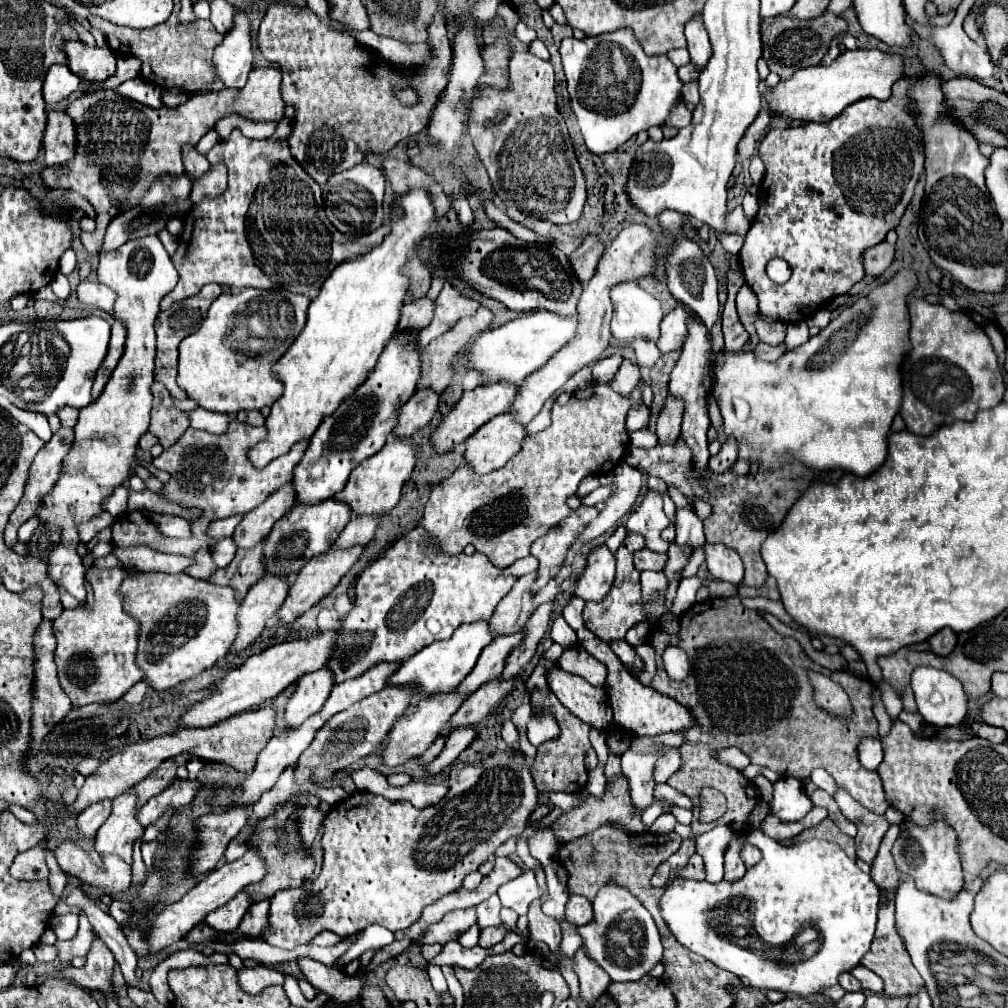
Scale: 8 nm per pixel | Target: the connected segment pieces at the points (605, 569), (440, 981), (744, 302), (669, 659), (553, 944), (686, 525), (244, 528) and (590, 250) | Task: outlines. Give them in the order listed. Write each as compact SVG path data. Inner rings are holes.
M606 544L596 546L590 550L588 560L586 560L586 568L584 572L578 576L574 592L584 598L584 600L594 600L598 602L600 598L604 598L604 594L610 590L612 586L612 578L616 574L616 562L614 562L614 554L608 550Z
M430 966L430 968L428 968L428 976L430 976L430 982L432 982L432 986L434 986L434 990L436 990L438 994L448 992L446 978L444 978L444 974L442 974L442 970L440 970L438 966Z
M744 285L736 296L736 309L741 321L744 319L754 323L756 315L759 313L758 300L750 287Z
M668 646L662 658L664 658L664 668L672 680L684 680L690 674L690 660L684 650Z
M534 900L530 904L530 910L528 910L528 918L530 918L530 938L532 940L538 940L538 942L546 942L550 946L552 952L558 950L558 944L562 940L562 932L560 932L560 926L556 920L548 918L542 910L540 910L542 902L540 900Z
M692 502L688 508L680 508L676 512L676 546L680 548L702 548L706 538L704 538L704 528L700 518L692 510Z
M288 482L272 496L268 496L262 502L262 506L256 506L252 512L244 514L244 518L240 520L240 524L232 534L236 548L248 550L254 548L258 542L262 542L270 534L274 522L292 508L292 502L294 502L294 490L292 484Z
M588 238L588 240L582 242L580 248L576 248L568 256L572 270L574 270L574 274L576 274L576 278L582 286L586 286L588 280L594 276L596 264L602 258L602 252L604 252L604 246L596 238Z

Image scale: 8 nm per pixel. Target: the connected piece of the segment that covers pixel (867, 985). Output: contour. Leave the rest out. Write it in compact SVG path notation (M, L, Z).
M856 966L856 968L850 970L850 974L852 974L856 980L860 980L860 984L862 984L864 990L870 990L870 992L874 992L874 994L882 994L882 982L880 982L880 976L876 976L874 972L870 972L868 968Z

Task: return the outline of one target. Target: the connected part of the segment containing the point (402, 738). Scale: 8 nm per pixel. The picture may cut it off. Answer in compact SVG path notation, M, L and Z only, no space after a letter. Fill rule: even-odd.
M448 692L448 694L434 694L434 696L422 696L418 700L416 706L410 706L404 716L400 716L392 730L388 732L388 742L384 744L382 750L382 758L386 766L400 766L406 760L420 756L436 738L440 728L444 728L448 724L448 718L452 718L452 714L460 708L460 702L464 702L464 698L460 698L460 694L456 692Z

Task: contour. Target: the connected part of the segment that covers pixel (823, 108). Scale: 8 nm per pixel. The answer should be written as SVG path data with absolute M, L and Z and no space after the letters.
M846 50L832 64L800 68L792 78L780 80L776 86L768 88L766 110L788 122L828 122L860 98L890 98L892 82L896 82L896 78L902 78L902 58L898 54L886 54L880 50Z

